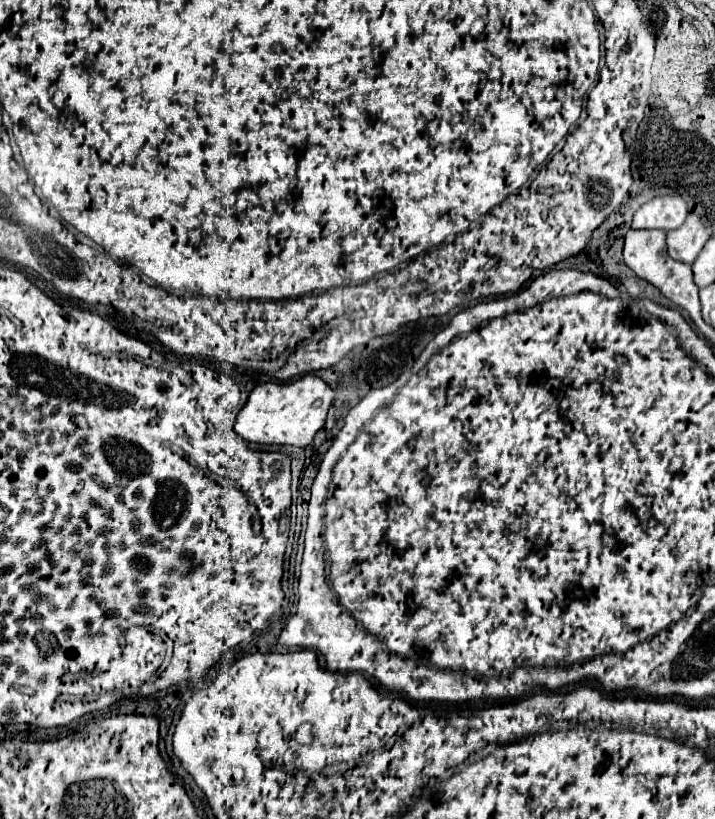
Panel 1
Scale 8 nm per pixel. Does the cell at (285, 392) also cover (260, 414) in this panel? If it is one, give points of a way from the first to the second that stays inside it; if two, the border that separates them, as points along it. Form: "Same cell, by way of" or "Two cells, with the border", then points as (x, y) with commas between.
Same cell, by way of (297, 405), (269, 418)

